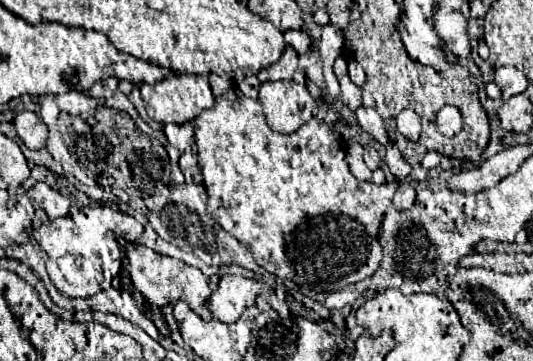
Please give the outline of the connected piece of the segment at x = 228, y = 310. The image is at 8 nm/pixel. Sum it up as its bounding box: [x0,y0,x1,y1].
[208,274,260,322]

